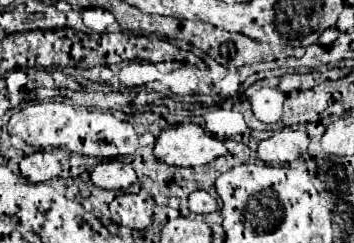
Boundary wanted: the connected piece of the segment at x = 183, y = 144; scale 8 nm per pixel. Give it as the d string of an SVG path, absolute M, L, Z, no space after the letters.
M179 124L165 128L155 144L155 156L171 166L201 166L225 154L223 140L211 136L199 124Z

